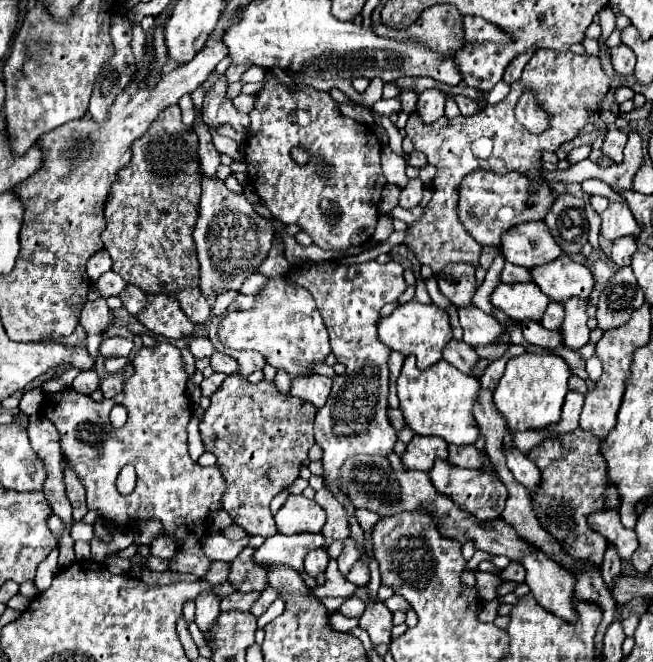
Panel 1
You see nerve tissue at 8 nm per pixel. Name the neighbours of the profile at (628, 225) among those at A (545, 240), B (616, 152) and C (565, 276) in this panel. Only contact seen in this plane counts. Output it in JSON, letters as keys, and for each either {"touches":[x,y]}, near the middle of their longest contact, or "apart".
{"A":"apart","B":"apart","C":"apart"}

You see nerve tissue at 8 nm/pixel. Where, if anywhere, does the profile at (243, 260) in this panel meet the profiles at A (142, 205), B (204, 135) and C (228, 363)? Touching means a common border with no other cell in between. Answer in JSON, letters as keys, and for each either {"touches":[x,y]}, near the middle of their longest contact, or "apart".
{"A":{"touches":[195,243]},"B":{"touches":[208,176]},"C":"apart"}

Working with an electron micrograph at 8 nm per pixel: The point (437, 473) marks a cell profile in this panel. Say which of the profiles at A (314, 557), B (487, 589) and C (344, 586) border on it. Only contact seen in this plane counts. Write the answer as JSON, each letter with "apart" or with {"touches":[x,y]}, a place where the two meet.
{"A":"apart","B":"apart","C":"apart"}

